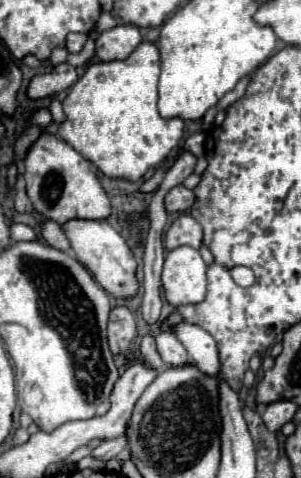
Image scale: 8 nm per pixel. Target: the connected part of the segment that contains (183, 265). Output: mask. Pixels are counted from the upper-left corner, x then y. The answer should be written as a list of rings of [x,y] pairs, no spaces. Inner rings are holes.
[[[178,247],[166,255],[162,289],[164,299],[174,307],[200,303],[206,297],[206,263],[198,249]]]

